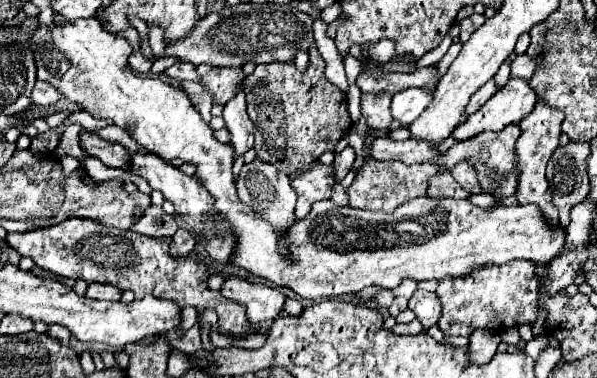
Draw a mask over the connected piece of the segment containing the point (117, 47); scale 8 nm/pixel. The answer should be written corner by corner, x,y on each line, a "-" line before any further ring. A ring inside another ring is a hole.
76,19
66,27
54,27
48,31
40,23
40,31
32,37
34,55
38,63
38,79
48,81
60,93
64,93
70,101
78,103
86,109
94,119
112,121
114,125
128,129
130,137
146,147
148,151
162,155
164,159
182,159
196,165
196,175
200,185
212,195
214,209
226,219
230,225
236,245
230,257
232,265
238,265
250,271
256,277
262,277
278,287
294,289
302,299
334,299
340,295
350,295
368,285
378,285
384,289
394,289
402,279
410,277
416,281
426,279
444,279
444,277
460,277
468,275
474,267
482,265
502,265
512,259
528,259
534,263
550,263
564,249
564,229
552,229
542,215
538,215
538,207
534,205
512,205
512,207
476,207
470,201
458,201
450,197
430,199
418,197
410,203
404,203
394,213
374,213
352,207
338,207
330,199
316,201
308,213
308,217
294,221
292,227
278,235
276,227
272,227
260,213
246,207
234,185
232,161
234,147
230,143
220,143
214,139
214,131
204,123
198,109
190,103
184,91
172,87
164,81
142,79
132,69
128,69
128,57
132,53
128,41
124,37
112,35
104,31
98,19
-
278,247
286,247
288,257
280,255

